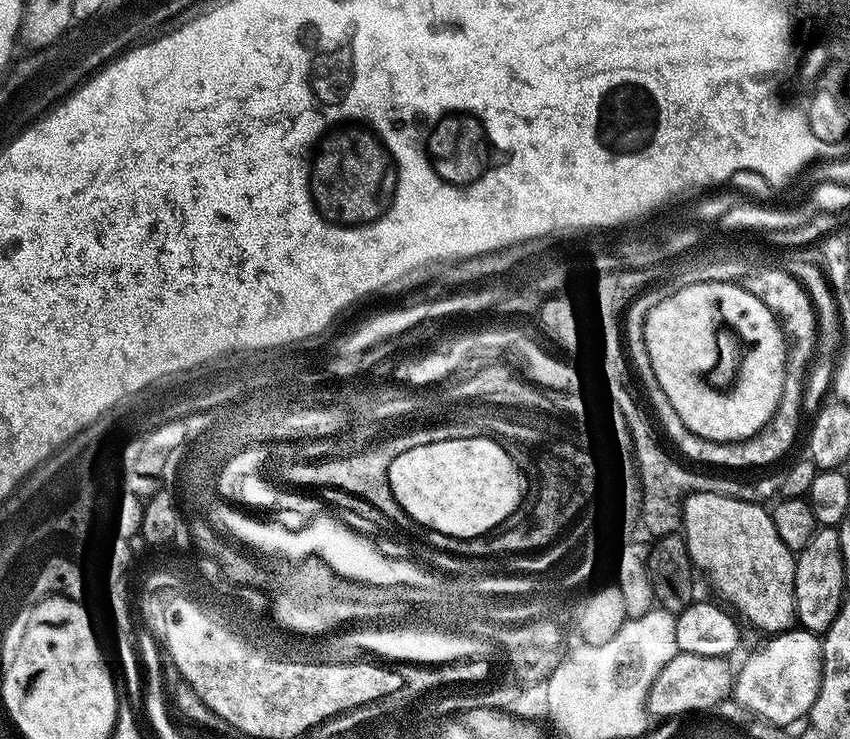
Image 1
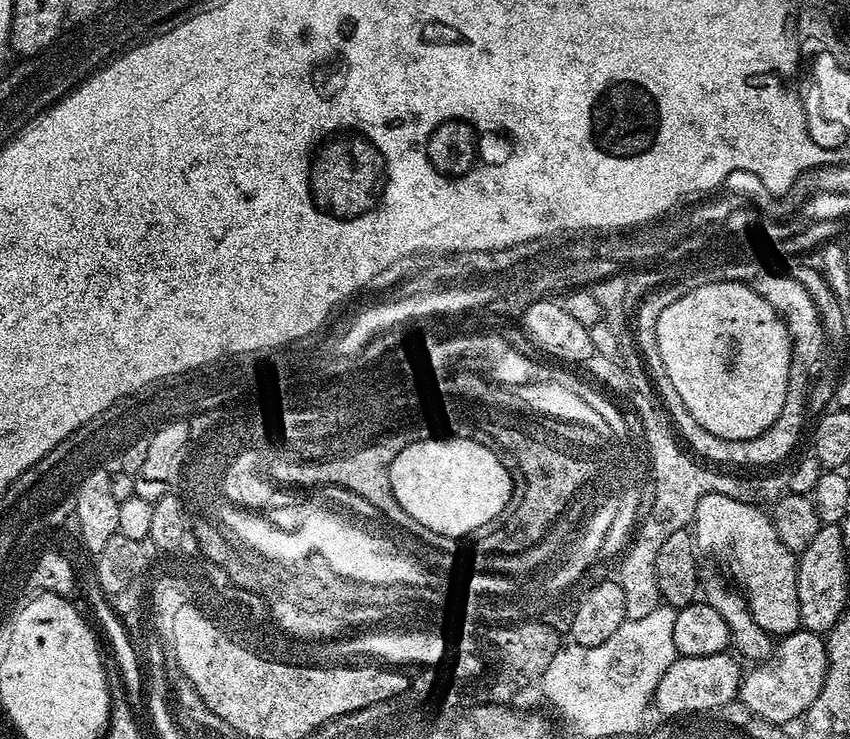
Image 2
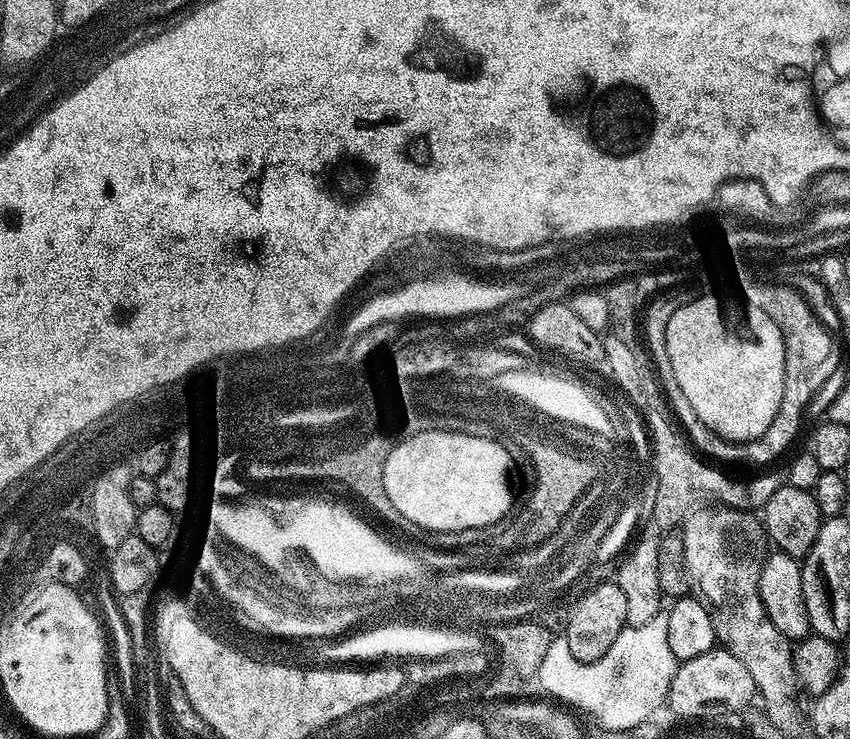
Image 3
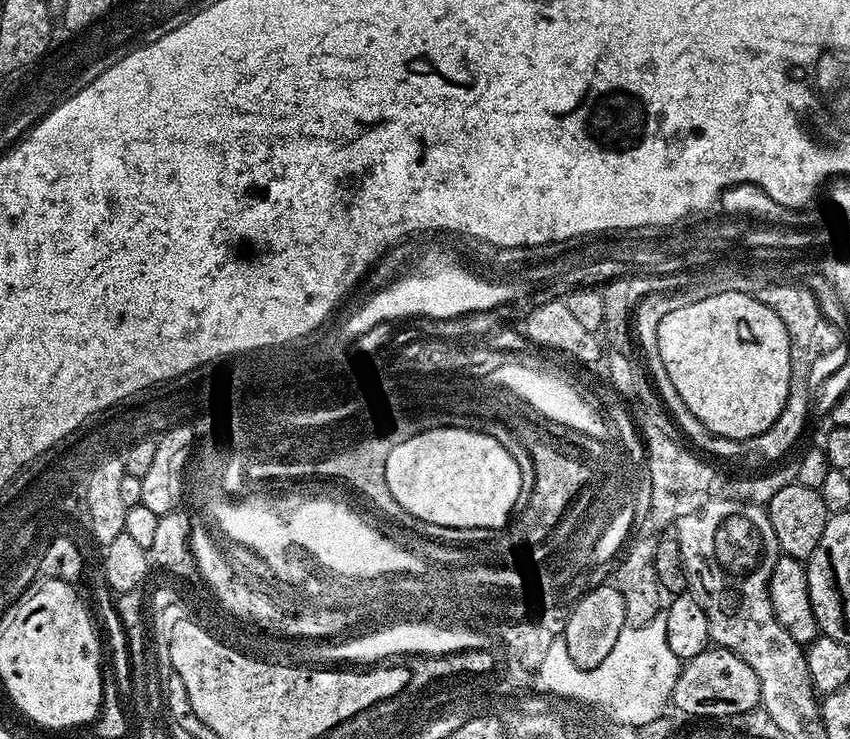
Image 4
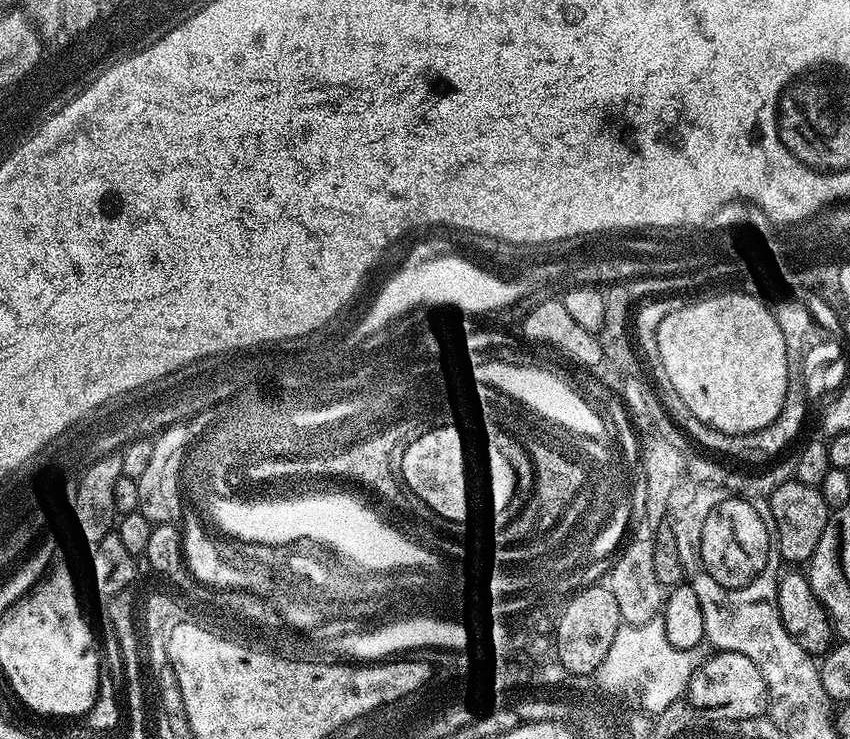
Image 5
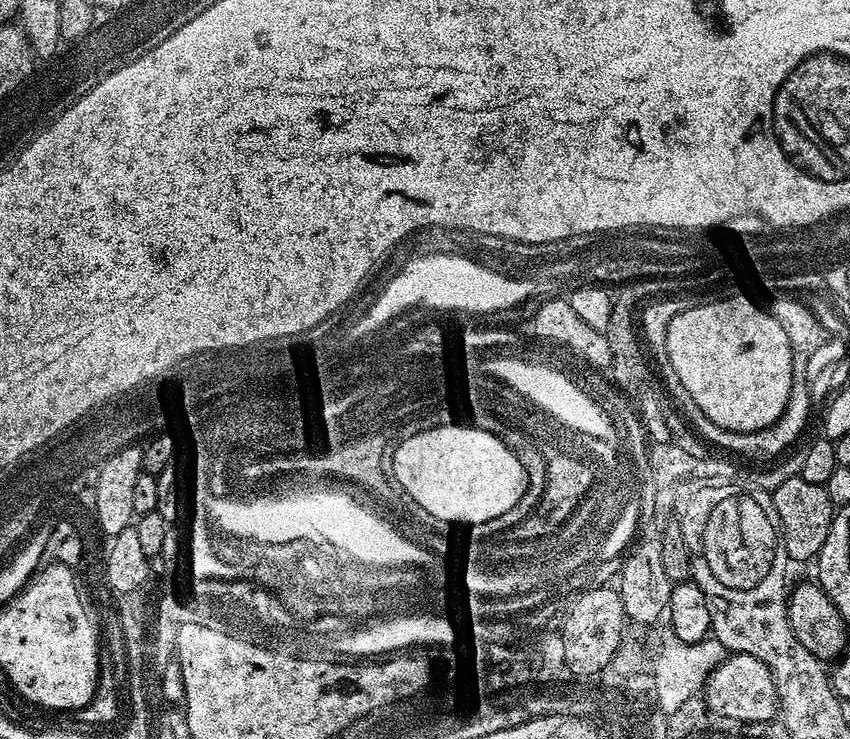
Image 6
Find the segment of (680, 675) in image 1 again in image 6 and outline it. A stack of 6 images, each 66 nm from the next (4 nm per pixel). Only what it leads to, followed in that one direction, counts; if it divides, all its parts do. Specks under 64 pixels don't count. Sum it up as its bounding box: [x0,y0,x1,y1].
[702,652,778,723]

